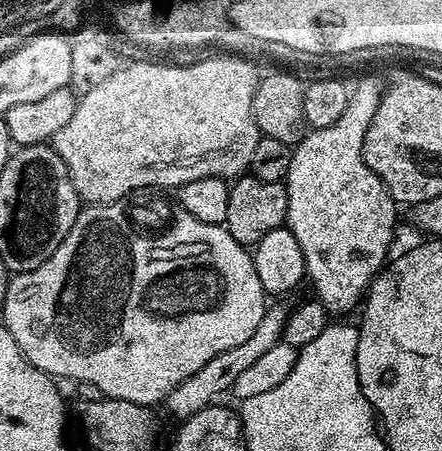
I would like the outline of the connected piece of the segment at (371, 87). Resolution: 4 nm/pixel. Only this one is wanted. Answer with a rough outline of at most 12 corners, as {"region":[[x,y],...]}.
{"region":[[384,85],[294,145],[286,227],[331,314],[388,263],[396,202],[363,157]]}

